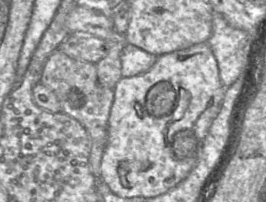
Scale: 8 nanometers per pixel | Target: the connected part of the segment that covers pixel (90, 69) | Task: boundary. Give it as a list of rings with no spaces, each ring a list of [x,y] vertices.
[[[59,49],[55,50],[45,62],[40,82],[55,93],[62,112],[76,119],[87,131],[90,138],[90,170],[95,178],[101,178],[101,159],[107,142],[108,120],[114,89],[99,83],[96,64],[69,57]]]

